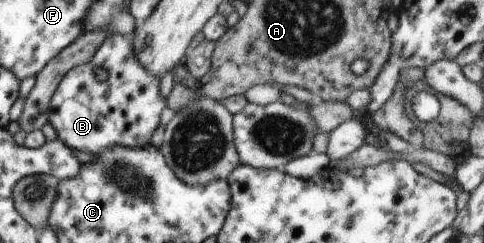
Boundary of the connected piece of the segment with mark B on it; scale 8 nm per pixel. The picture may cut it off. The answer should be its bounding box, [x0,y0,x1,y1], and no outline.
[48,34,167,155]

